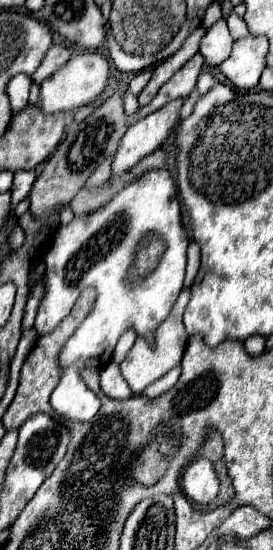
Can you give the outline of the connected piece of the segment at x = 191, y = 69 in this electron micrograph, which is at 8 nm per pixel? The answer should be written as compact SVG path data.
M197 53L193 59L189 59L161 89L159 89L159 93L157 93L157 97L149 103L149 105L145 105L137 115L133 115L133 117L129 117L129 123L131 121L137 121L137 119L141 119L141 117L145 117L145 115L149 115L149 113L153 113L153 111L157 111L157 109L161 109L161 105L167 105L169 101L173 101L173 99L187 99L189 97L189 93L195 89L195 83L197 83L197 77L199 77L199 73L201 73L201 69L203 69L203 57Z

